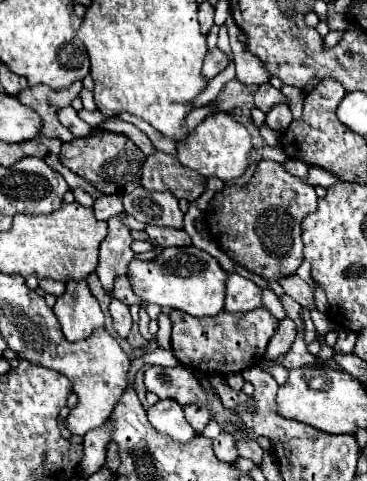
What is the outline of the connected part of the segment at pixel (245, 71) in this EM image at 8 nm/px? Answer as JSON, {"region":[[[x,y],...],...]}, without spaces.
{"region":[[[232,17],[226,19],[226,25],[228,25],[230,45],[232,45],[232,53],[234,53],[236,79],[244,85],[262,85],[262,83],[266,83],[268,73],[264,73],[264,65],[260,65],[260,61],[246,51],[246,45],[236,39],[240,35],[240,29],[232,21]]]}

